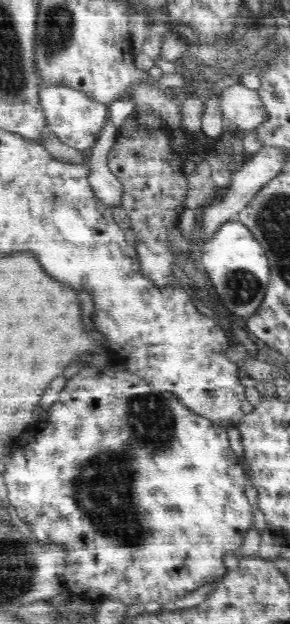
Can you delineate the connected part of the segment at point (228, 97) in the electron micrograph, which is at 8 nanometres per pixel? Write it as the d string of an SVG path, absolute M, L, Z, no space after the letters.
M242 84L221 91L219 110L225 121L241 135L268 119L257 90L247 89Z

